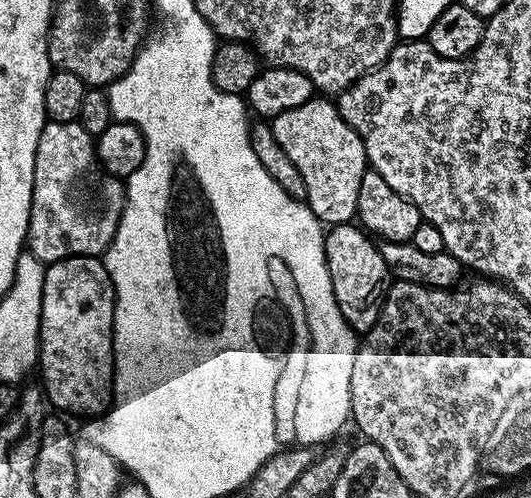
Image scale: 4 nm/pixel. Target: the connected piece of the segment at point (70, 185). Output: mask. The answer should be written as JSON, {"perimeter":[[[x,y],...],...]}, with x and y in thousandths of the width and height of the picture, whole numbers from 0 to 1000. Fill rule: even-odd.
{"perimeter":[[[147,241],[137,245],[100,245],[83,247],[77,261],[77,277],[70,277],[70,317],[62,317],[62,406],[58,408],[58,428],[55,430],[55,462],[51,464],[49,504],[60,506],[81,532],[115,526],[132,514],[185,514],[192,516],[200,508],[202,496],[213,486],[220,470],[220,454],[232,436],[232,424],[239,412],[239,380],[234,363],[196,349],[185,327],[179,309],[181,275],[164,261]]]}

